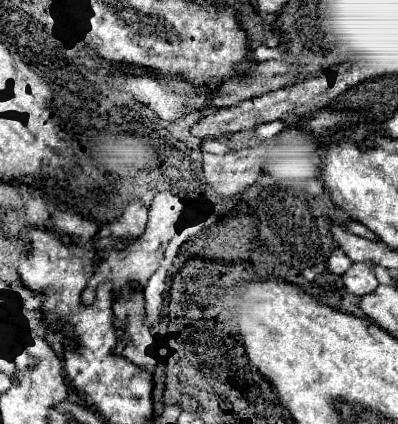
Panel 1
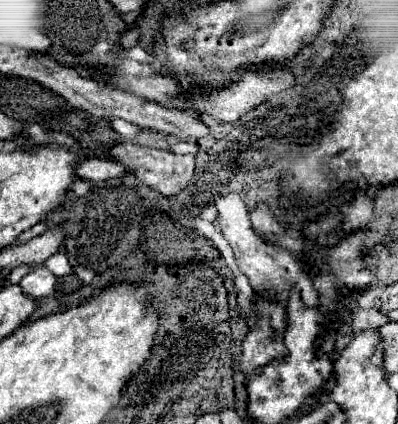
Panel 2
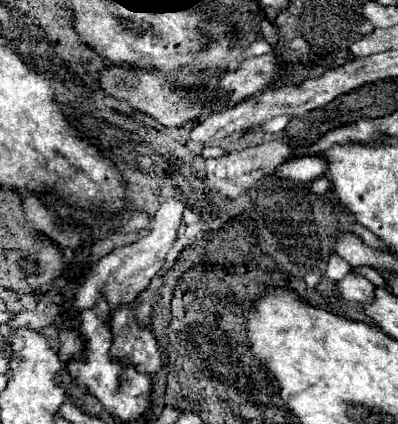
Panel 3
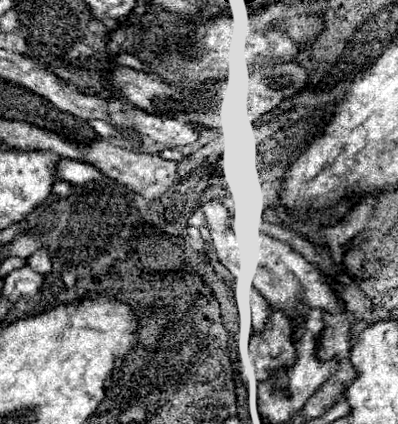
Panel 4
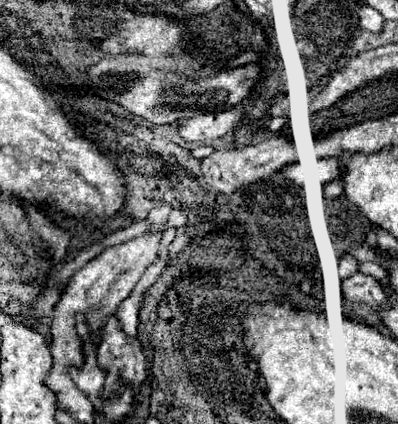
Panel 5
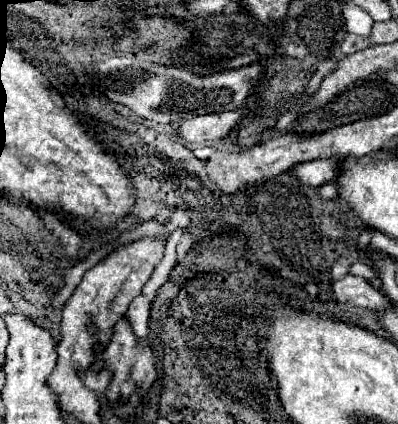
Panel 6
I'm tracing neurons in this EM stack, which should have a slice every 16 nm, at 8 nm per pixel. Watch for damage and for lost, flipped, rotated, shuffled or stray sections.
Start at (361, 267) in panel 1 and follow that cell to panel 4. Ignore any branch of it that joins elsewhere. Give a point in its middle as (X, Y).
(23, 283)

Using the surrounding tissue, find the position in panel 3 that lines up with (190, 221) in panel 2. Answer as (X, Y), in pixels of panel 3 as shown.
(210, 222)

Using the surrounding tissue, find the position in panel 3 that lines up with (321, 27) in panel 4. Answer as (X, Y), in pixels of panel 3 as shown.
(79, 28)

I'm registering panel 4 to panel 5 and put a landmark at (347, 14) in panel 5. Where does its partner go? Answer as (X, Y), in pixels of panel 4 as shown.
(33, 16)

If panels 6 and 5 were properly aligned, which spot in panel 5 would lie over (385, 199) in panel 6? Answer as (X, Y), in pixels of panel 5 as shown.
(393, 198)

